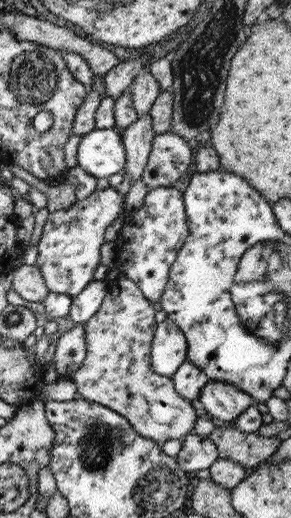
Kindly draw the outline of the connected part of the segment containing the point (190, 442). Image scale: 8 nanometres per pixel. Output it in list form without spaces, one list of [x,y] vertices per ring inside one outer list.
[[[189,433],[181,439],[181,444],[174,458],[185,472],[205,470],[218,457],[216,446],[205,436]]]

